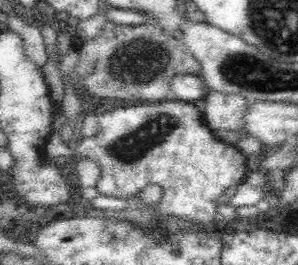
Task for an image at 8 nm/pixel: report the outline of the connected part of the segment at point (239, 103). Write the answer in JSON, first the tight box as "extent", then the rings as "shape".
{"extent":[200,90,248,134],"shape":[[[211,90],[206,91],[200,106],[211,130],[234,130],[243,134],[242,118],[247,103],[248,100],[240,95],[234,93],[226,95]]]}

